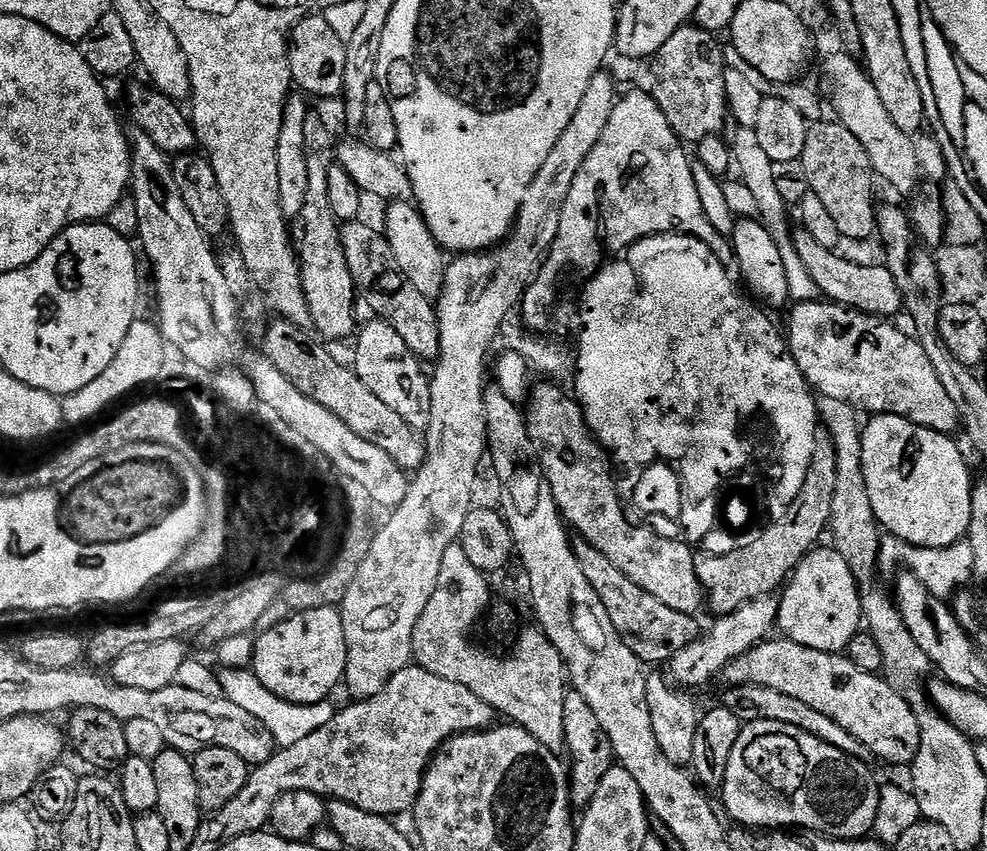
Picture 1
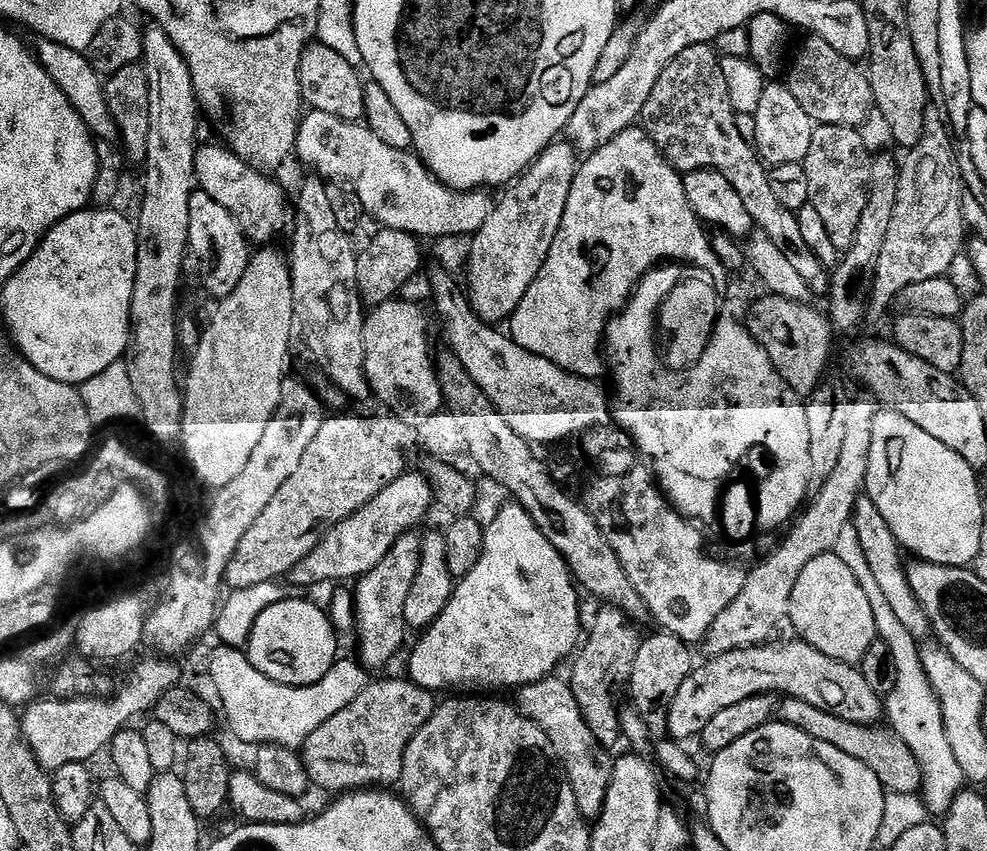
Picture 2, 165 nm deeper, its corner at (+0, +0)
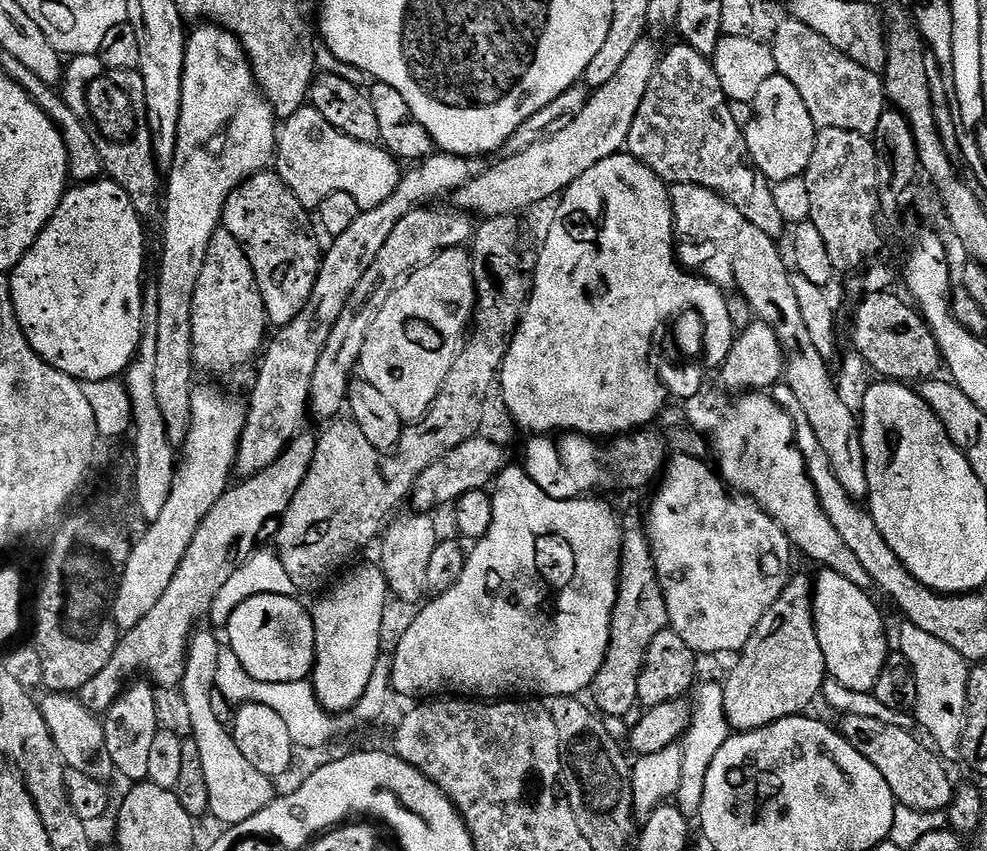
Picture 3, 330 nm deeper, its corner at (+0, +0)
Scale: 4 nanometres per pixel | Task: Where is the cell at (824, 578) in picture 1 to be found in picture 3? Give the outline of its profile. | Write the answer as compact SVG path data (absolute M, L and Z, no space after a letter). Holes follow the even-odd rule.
M824 570L819 574L812 589L812 613L828 676L846 686L846 690L875 693L878 674L882 674L882 666L890 654L884 620L865 589L854 586L854 582L837 572Z

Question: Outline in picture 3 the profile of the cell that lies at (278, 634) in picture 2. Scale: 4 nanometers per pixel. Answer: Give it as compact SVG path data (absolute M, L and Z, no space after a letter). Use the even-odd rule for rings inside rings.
M262 594L254 598L246 598L234 614L226 618L228 624L227 647L238 656L246 673L258 682L290 683L307 680L312 675L316 664L316 631L312 625L311 611L299 604L296 596L279 596L278 594Z

